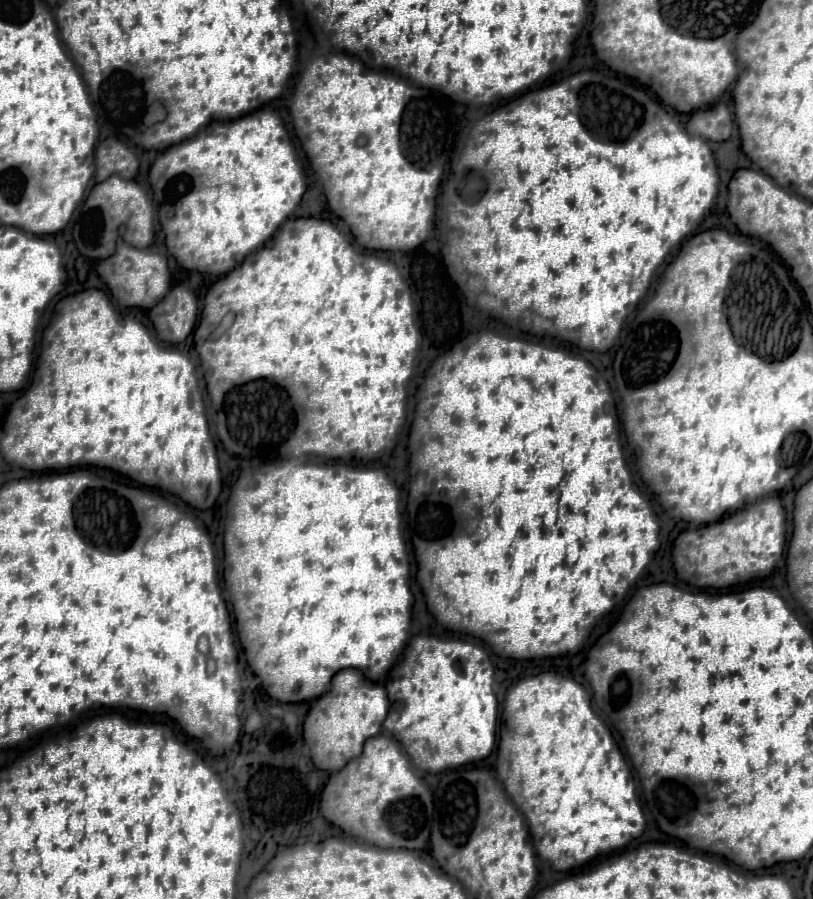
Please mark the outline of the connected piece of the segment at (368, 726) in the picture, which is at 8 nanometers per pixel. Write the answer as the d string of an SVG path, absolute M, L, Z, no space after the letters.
M346 668L336 672L328 694L312 702L312 712L304 720L304 742L310 748L312 762L320 770L336 772L344 768L352 758L360 756L366 738L376 736L388 714L386 688L380 682L368 680L360 670Z

